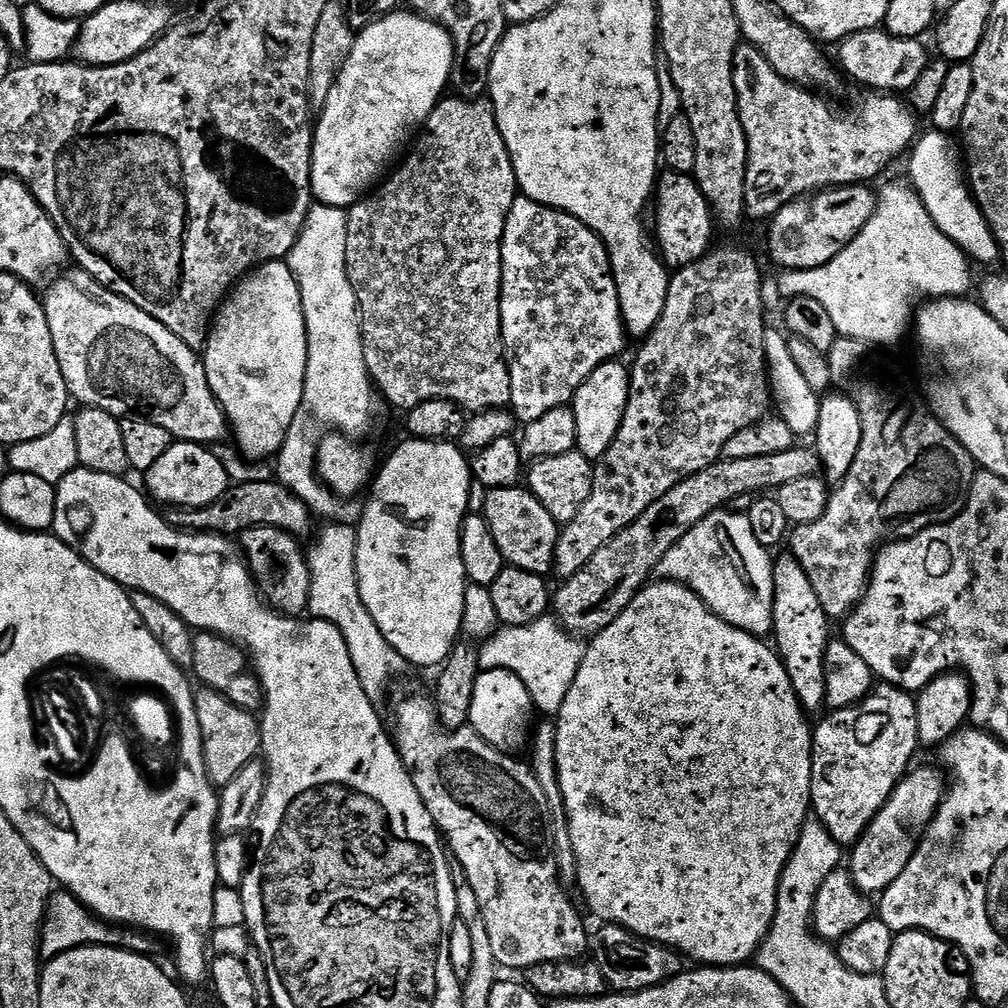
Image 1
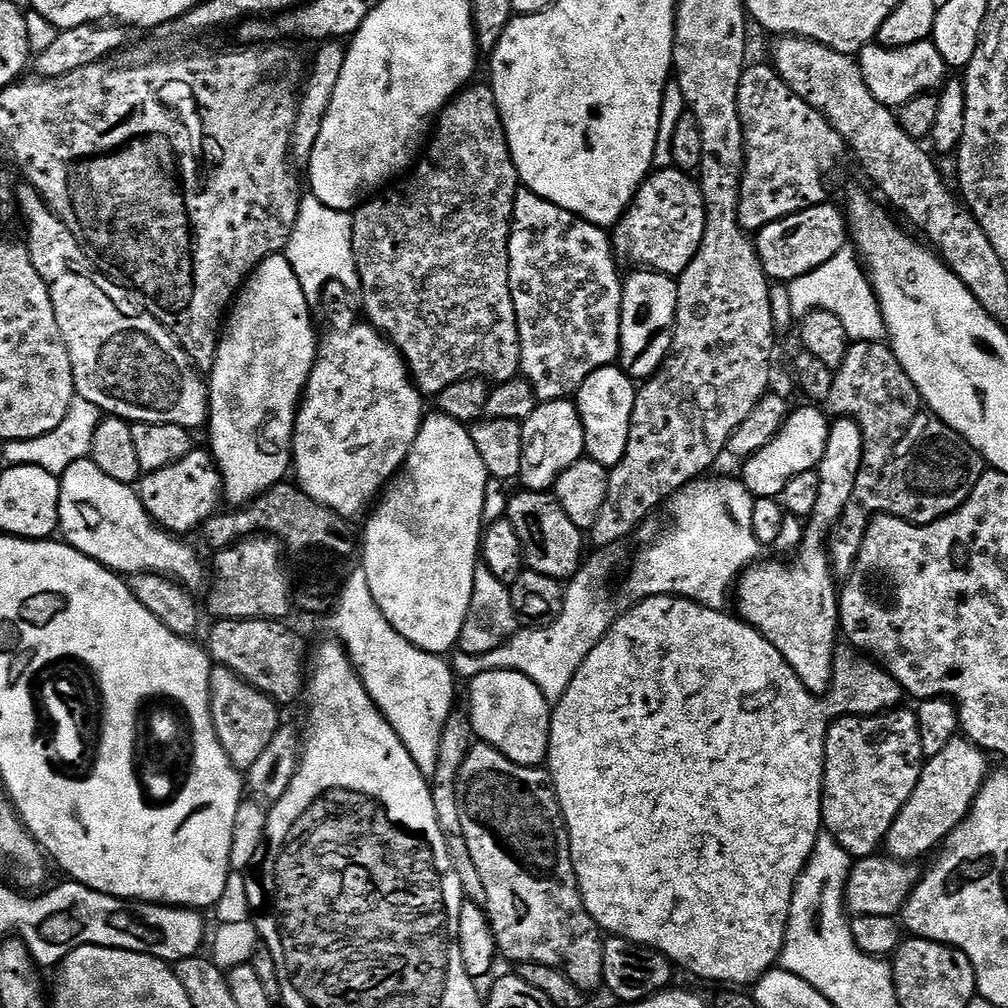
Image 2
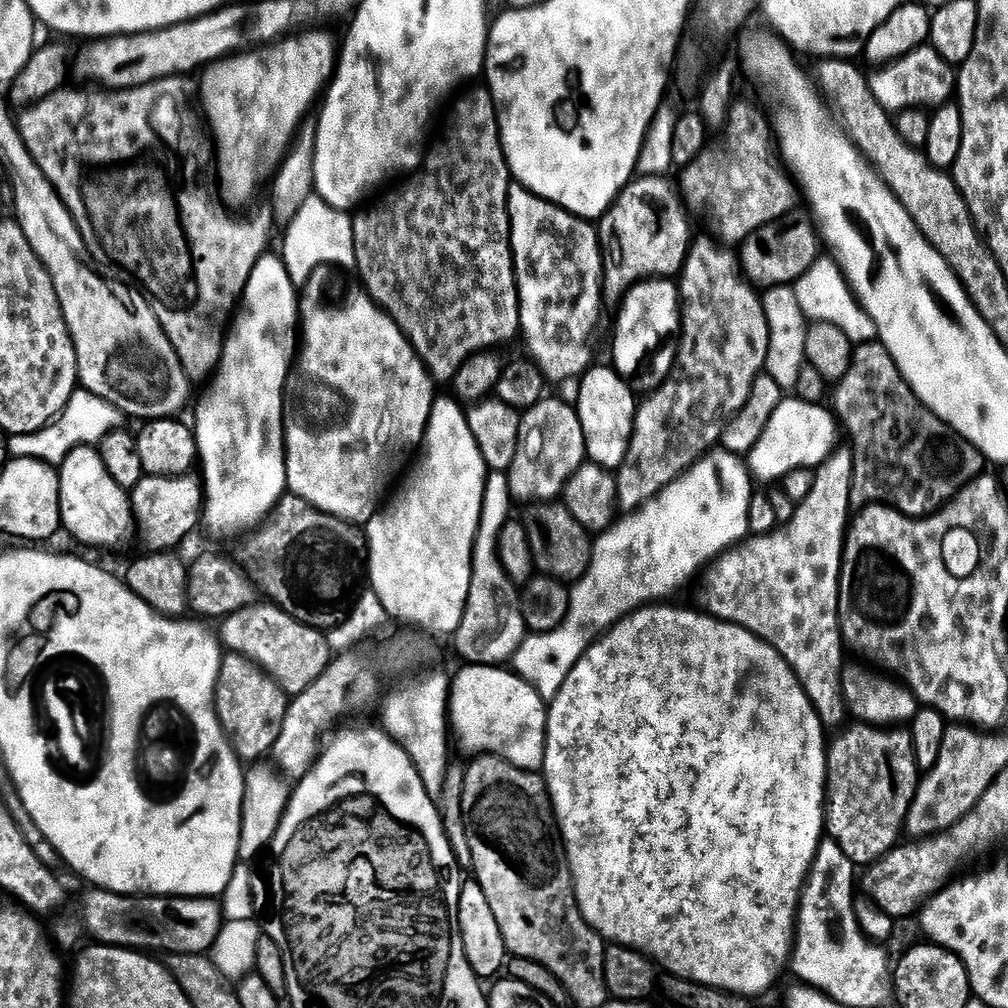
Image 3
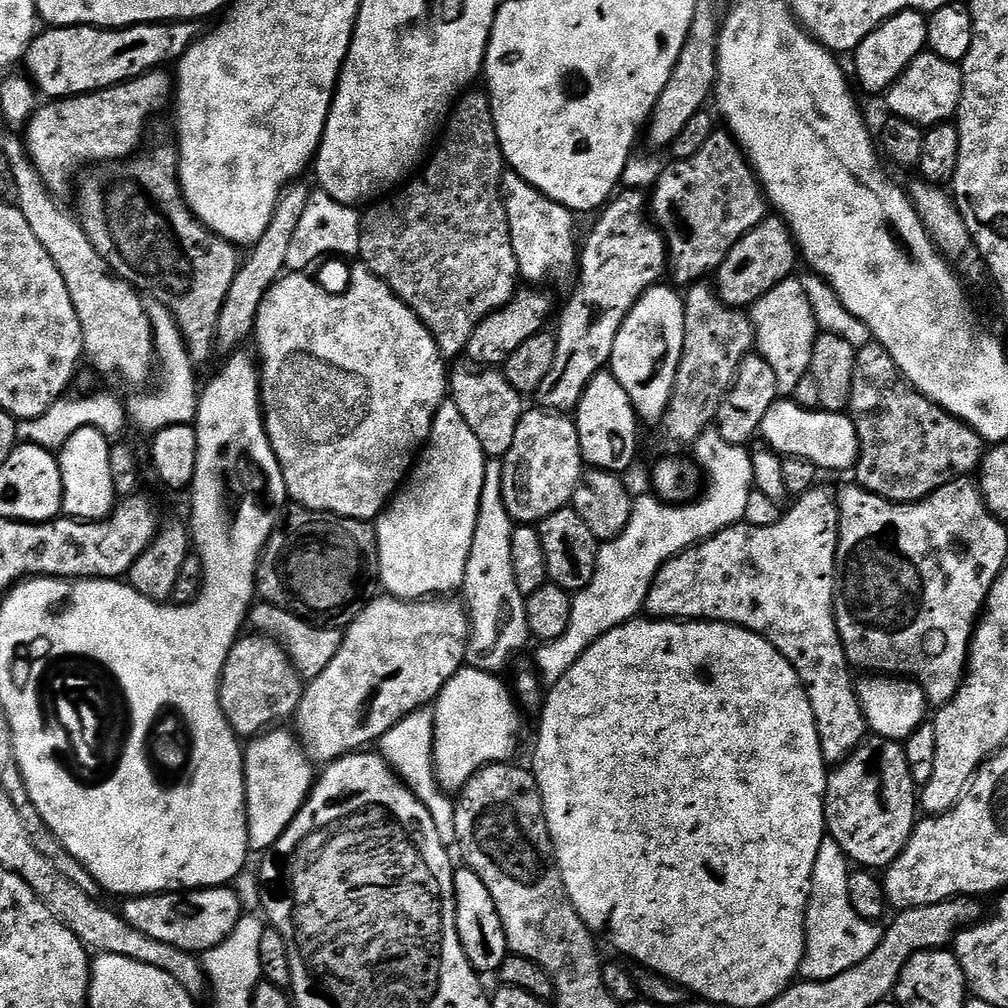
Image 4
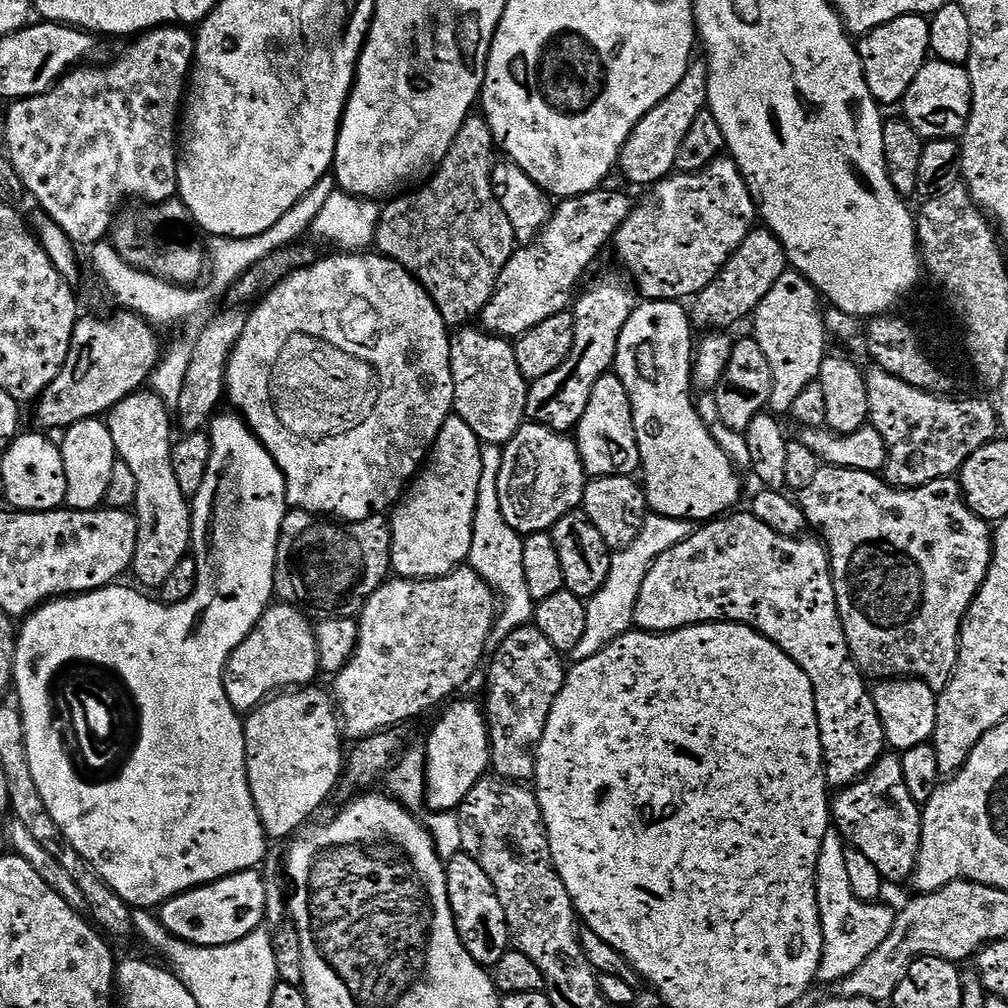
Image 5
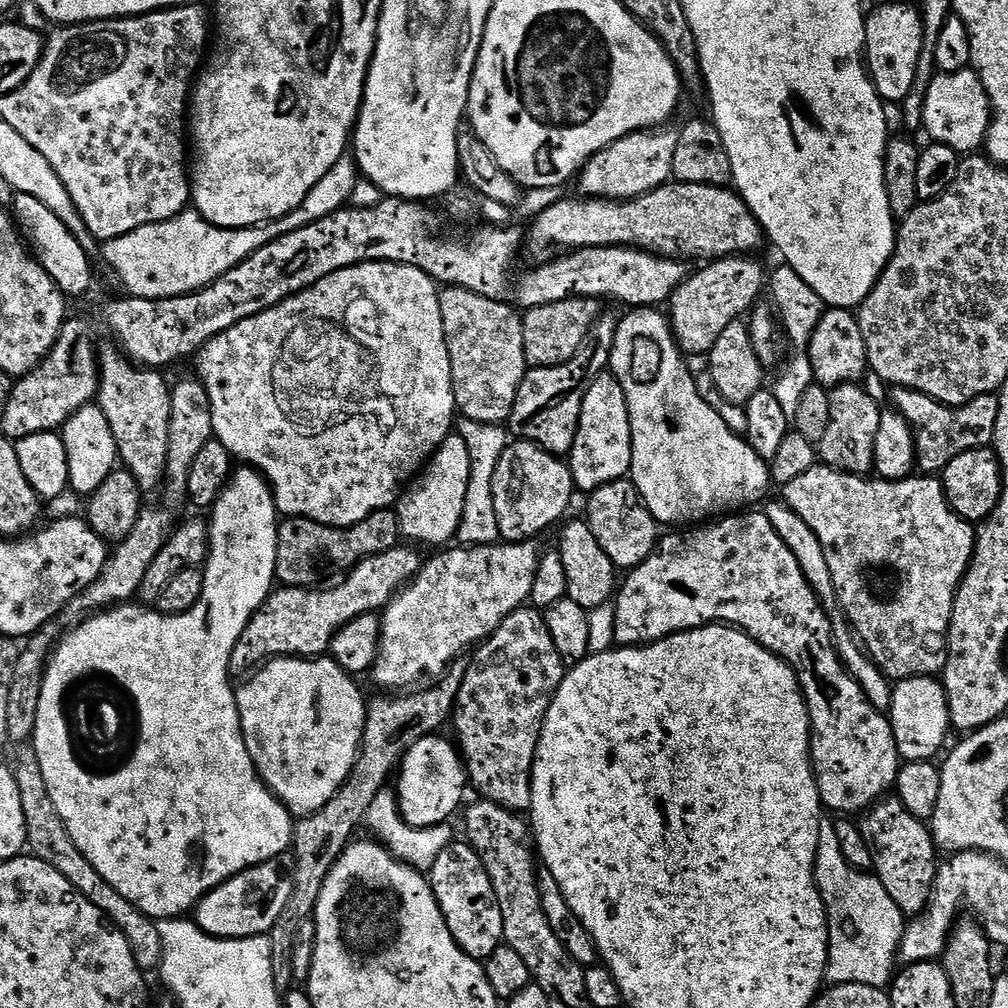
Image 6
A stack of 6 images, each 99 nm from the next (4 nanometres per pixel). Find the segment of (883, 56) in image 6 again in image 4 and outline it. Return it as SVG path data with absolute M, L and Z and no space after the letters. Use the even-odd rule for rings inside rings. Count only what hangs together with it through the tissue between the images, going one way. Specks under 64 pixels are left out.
M899 12L882 22L870 34L866 34L864 41L856 47L854 59L856 59L855 83L865 88L868 92L887 93L892 83L900 77L918 58L920 53L928 48L928 21L922 12Z

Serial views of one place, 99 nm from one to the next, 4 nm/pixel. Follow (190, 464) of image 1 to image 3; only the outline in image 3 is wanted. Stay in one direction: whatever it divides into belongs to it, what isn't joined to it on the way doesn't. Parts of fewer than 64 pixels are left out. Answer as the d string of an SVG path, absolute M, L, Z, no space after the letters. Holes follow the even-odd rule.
M145 475L143 480L138 482L136 488L131 489L130 503L132 506L132 515L134 517L135 531L140 531L140 536L149 544L152 550L172 550L180 544L192 531L196 524L201 523L202 507L204 504L204 491L199 479L195 480L195 475L187 476L149 476Z

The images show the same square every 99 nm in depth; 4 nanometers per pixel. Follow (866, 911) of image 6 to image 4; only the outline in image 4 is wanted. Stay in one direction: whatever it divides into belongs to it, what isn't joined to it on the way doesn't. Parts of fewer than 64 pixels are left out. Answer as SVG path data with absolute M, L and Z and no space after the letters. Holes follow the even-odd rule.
M825 838L818 850L818 858L814 858L814 874L812 875L812 889L808 899L808 909L804 915L804 929L806 930L806 946L804 947L804 963L802 972L810 980L829 980L843 972L851 973L864 959L879 946L882 928L879 923L863 920L850 906L848 893L848 873L850 861L844 851L831 838Z

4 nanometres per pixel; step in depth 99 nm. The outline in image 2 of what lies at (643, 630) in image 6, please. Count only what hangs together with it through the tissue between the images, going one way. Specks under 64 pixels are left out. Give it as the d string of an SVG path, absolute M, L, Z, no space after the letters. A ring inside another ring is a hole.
M836 418L829 423L829 436L826 438L825 453L822 454L818 467L820 481L818 482L818 498L814 503L813 512L807 517L804 536L801 544L791 557L792 564L764 564L757 562L744 569L740 579L734 585L735 611L739 619L763 634L768 641L782 654L782 658L792 667L794 674L806 686L810 693L821 694L828 691L831 684L831 668L833 657L838 645L838 629L840 627L840 601L838 599L838 584L834 579L832 561L828 558L828 538L832 534L841 513L854 492L854 482L858 478L858 470L862 466L864 443L862 430L855 420Z

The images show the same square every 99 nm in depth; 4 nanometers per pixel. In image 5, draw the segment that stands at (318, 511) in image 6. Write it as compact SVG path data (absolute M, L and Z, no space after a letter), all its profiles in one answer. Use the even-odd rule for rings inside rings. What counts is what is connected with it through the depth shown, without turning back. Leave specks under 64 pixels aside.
M368 254L340 255L344 256L328 256L325 260L317 259L309 264L307 268L300 268L297 272L291 272L290 275L283 277L255 305L257 308L253 312L249 311L247 313L246 330L242 330L242 338L238 338L238 342L228 359L224 386L227 403L230 402L237 408L233 409L239 413L249 430L259 438L264 449L270 454L270 458L274 458L278 470L282 470L289 505L301 512L331 514L341 521L351 522L364 520L368 516L387 513L403 497L410 481L419 473L422 465L427 461L428 453L433 442L438 438L442 426L447 422L449 416L453 415L454 374L450 366L452 341L449 325L445 324L442 314L438 314L438 306L434 306L434 302L426 294L426 290L421 284L398 262L389 260L387 256L379 254L371 254L372 256L364 256ZM346 308L352 308L350 320L360 322L360 332L380 334L380 372L382 372L380 378L386 386L382 386L382 398L380 398L378 406L374 408L372 418L364 418L360 424L356 424L352 428L348 428L348 424L346 424L344 428L336 430L336 314L340 316L340 312L336 312L336 310L346 310Z

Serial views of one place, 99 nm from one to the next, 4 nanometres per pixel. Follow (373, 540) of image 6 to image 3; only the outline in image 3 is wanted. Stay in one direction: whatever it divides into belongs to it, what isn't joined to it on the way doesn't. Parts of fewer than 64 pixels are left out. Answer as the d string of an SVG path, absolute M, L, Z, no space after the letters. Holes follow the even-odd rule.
M285 494L250 539L244 548L247 579L255 587L257 584L271 603L306 626L339 628L366 591L369 574L365 529L320 512L302 498Z

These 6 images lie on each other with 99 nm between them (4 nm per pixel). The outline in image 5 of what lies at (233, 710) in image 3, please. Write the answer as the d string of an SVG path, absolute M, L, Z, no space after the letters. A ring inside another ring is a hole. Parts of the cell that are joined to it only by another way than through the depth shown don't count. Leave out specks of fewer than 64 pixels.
M292 602L273 603L248 637L232 652L224 674L224 689L236 713L250 713L265 700L285 690L302 688L315 681L312 679L320 672L316 630L313 621L299 610Z

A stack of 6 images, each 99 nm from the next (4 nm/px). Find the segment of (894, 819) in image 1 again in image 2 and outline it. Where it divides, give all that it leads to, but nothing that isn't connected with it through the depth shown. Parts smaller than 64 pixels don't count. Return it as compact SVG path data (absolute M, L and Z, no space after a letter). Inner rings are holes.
M957 738L938 754L927 757L920 769L918 786L902 806L898 818L890 826L886 852L893 860L916 862L919 856L939 849L944 839L959 826L976 801L980 788L990 775L989 757L967 738Z

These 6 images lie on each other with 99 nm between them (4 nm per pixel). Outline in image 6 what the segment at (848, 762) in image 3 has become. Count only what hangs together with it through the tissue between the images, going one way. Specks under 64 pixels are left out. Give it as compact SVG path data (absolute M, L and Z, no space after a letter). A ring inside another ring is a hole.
M899 798L879 801L863 819L859 821L859 826L862 834L867 836L871 843L874 874L882 882L882 886L886 886L886 894L894 898L905 917L921 915L931 898L932 884L935 882L938 867L938 849L936 841L932 839L929 825L914 818L914 814L906 810Z

